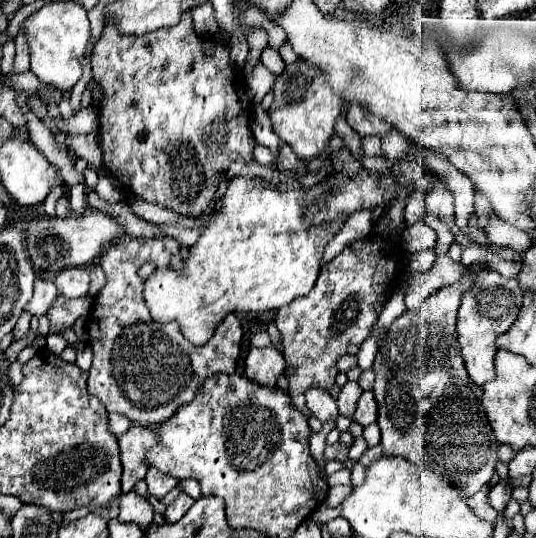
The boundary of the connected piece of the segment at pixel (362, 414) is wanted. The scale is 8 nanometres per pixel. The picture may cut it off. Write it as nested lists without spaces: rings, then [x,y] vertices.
[[[364,391],[362,397],[358,399],[358,407],[356,407],[354,415],[352,415],[352,421],[356,421],[356,423],[366,427],[366,425],[374,423],[376,417],[378,417],[378,413],[376,413],[374,395],[372,395],[372,391]]]

